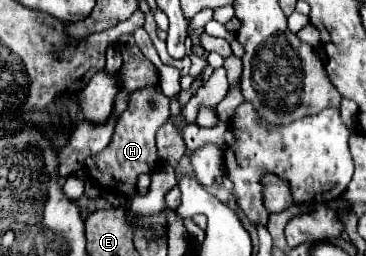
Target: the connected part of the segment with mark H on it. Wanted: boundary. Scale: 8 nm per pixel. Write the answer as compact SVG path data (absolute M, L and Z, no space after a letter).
M145 87L145 89L134 92L130 96L127 111L123 113L123 117L119 117L119 121L115 125L115 133L113 133L107 149L103 149L101 153L87 159L85 167L87 167L89 175L103 189L107 187L111 191L131 195L137 175L153 173L159 165L155 137L158 129L167 123L170 116L170 101L159 89Z

